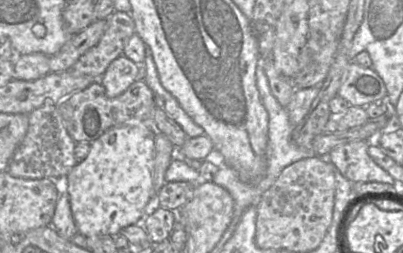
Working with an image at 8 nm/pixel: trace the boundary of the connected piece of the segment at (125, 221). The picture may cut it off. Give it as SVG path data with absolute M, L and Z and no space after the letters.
M136 122L110 128L91 142L87 157L66 176L71 211L80 234L117 235L129 225L141 224L150 209L160 207L153 187L155 136L151 123Z

